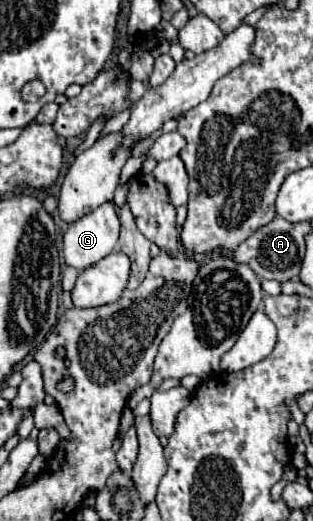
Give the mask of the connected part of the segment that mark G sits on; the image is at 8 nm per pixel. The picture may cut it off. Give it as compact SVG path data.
M106 202L94 212L82 216L68 226L64 234L64 260L76 270L84 270L104 256L108 256L118 242L120 222L116 216L116 206Z

